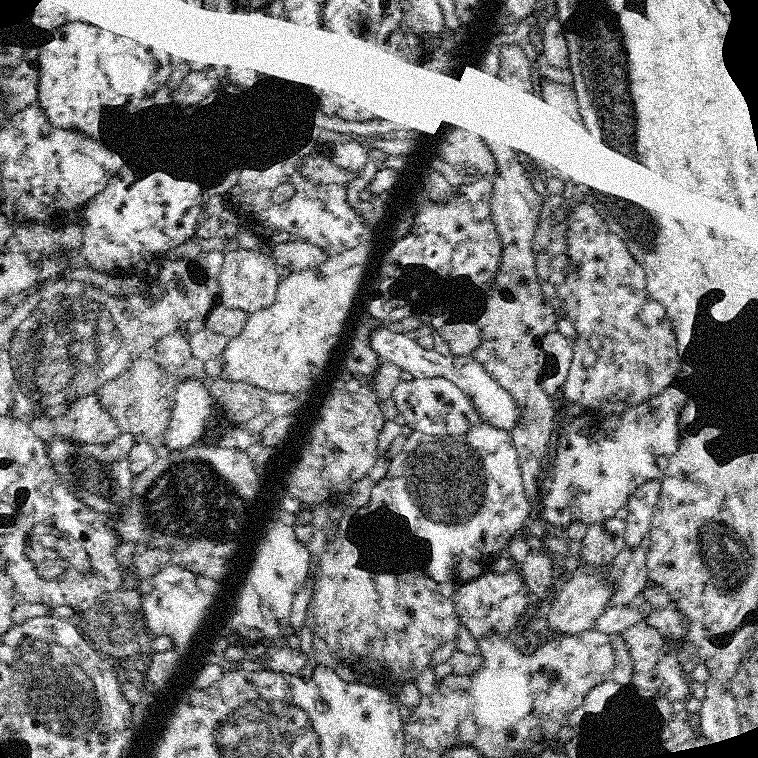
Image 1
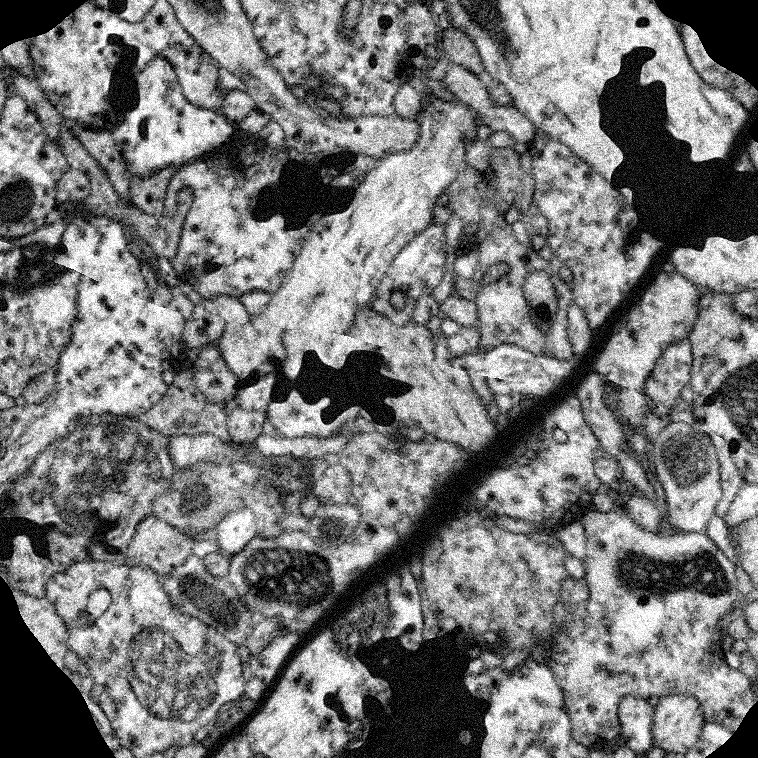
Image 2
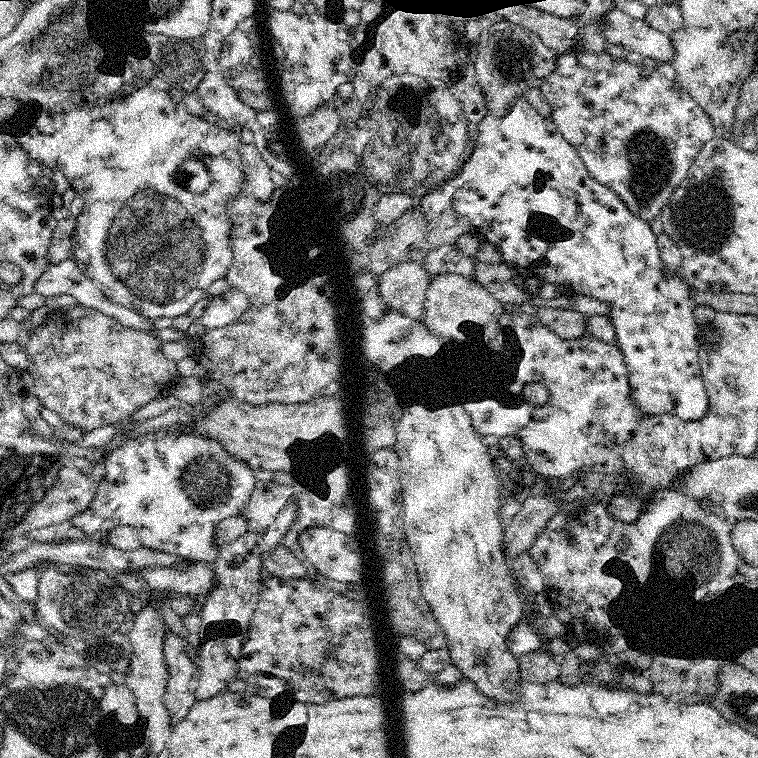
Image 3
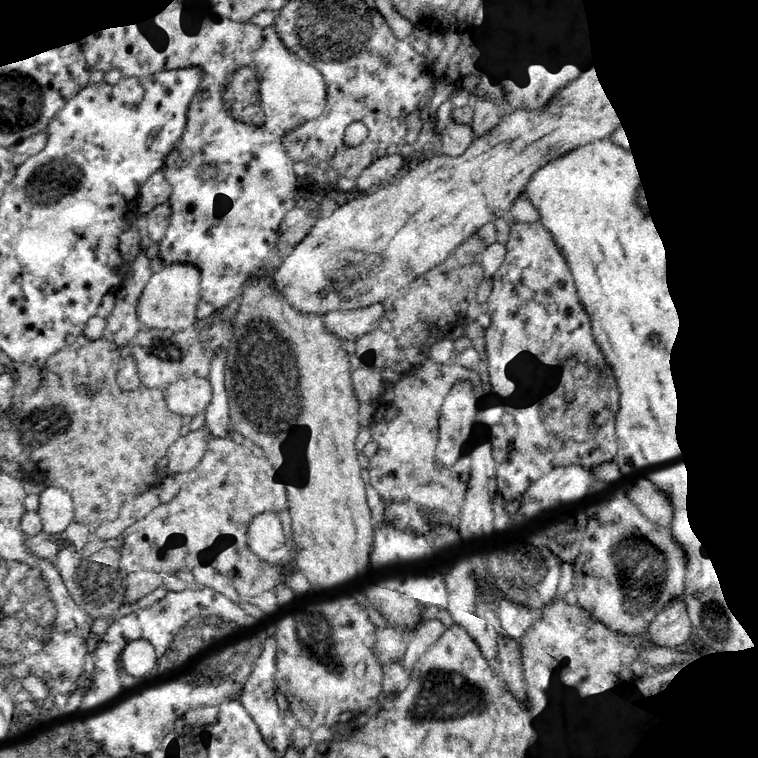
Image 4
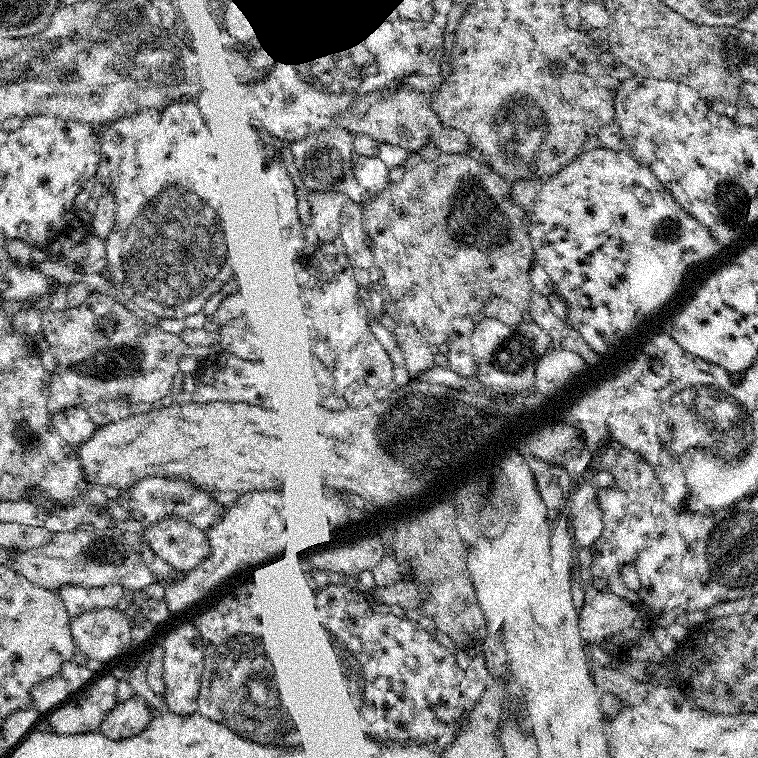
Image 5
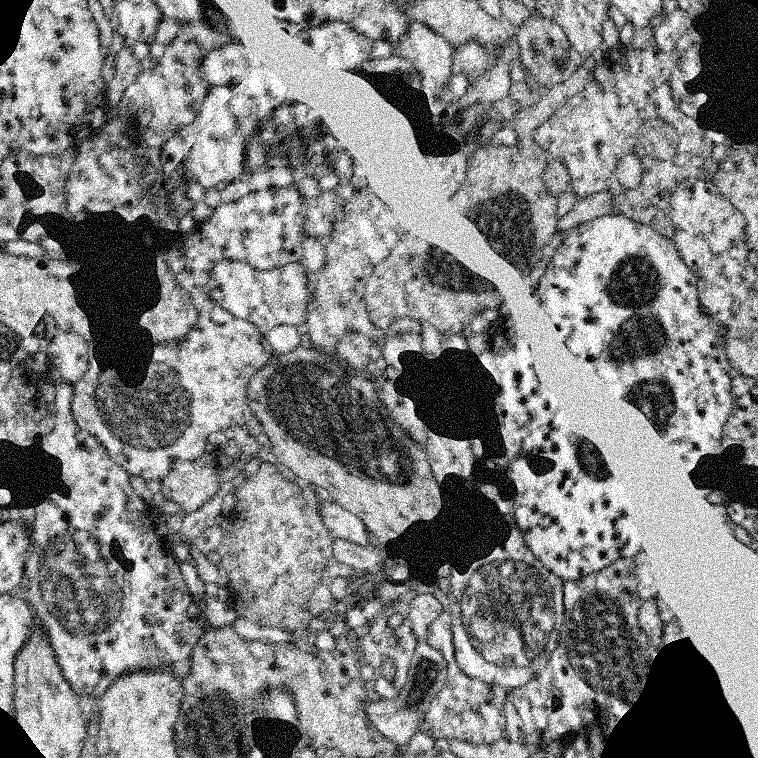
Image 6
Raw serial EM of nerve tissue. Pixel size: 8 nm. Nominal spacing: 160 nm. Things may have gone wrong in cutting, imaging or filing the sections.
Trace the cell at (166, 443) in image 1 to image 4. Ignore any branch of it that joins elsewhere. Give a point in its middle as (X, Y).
(56, 511)

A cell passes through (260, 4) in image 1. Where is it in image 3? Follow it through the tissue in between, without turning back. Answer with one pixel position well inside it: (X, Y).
(589, 425)

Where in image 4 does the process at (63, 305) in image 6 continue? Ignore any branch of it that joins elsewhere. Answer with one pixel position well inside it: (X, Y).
(288, 384)

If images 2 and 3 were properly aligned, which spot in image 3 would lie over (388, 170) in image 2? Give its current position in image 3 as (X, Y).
(478, 531)

